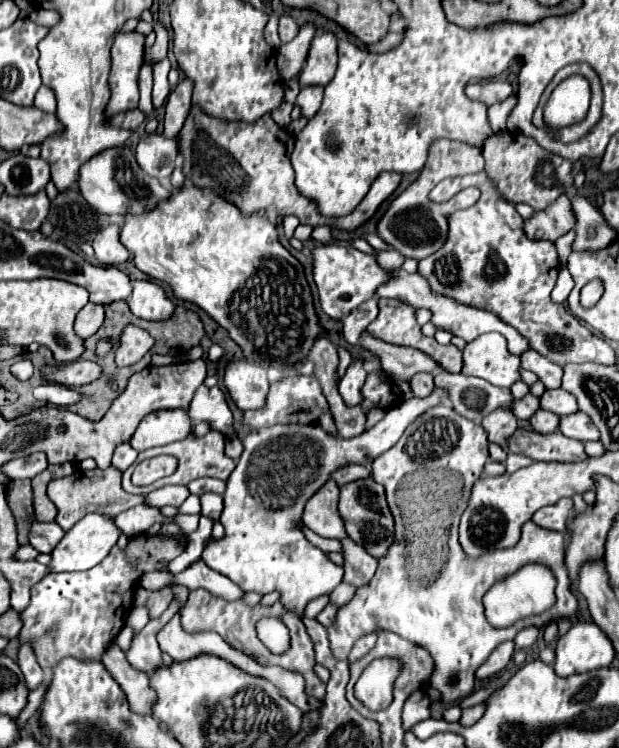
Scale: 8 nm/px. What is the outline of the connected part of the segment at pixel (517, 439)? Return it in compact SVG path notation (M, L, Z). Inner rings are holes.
M516 428L508 438L508 452L544 462L580 462L588 458L580 440L566 438L562 432L540 434L526 428Z

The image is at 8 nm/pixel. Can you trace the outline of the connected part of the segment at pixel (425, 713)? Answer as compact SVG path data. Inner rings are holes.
M414 690L408 696L408 700L406 700L406 704L403 707L402 720L404 730L412 728L414 724L418 724L422 720L428 720L432 716L430 714L430 704L432 704L432 700L430 700L430 696L426 692Z

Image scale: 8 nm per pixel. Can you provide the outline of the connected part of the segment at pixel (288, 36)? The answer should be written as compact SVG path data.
M280 16L278 34L280 34L280 40L282 40L284 44L290 42L290 40L298 34L298 26L296 26L296 22L294 22L290 16Z

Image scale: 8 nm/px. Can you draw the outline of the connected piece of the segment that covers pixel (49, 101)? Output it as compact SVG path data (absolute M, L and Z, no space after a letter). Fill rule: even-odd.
M42 86L42 90L36 94L34 106L44 110L44 112L56 112L56 96L54 96L54 92L50 92L46 86Z

